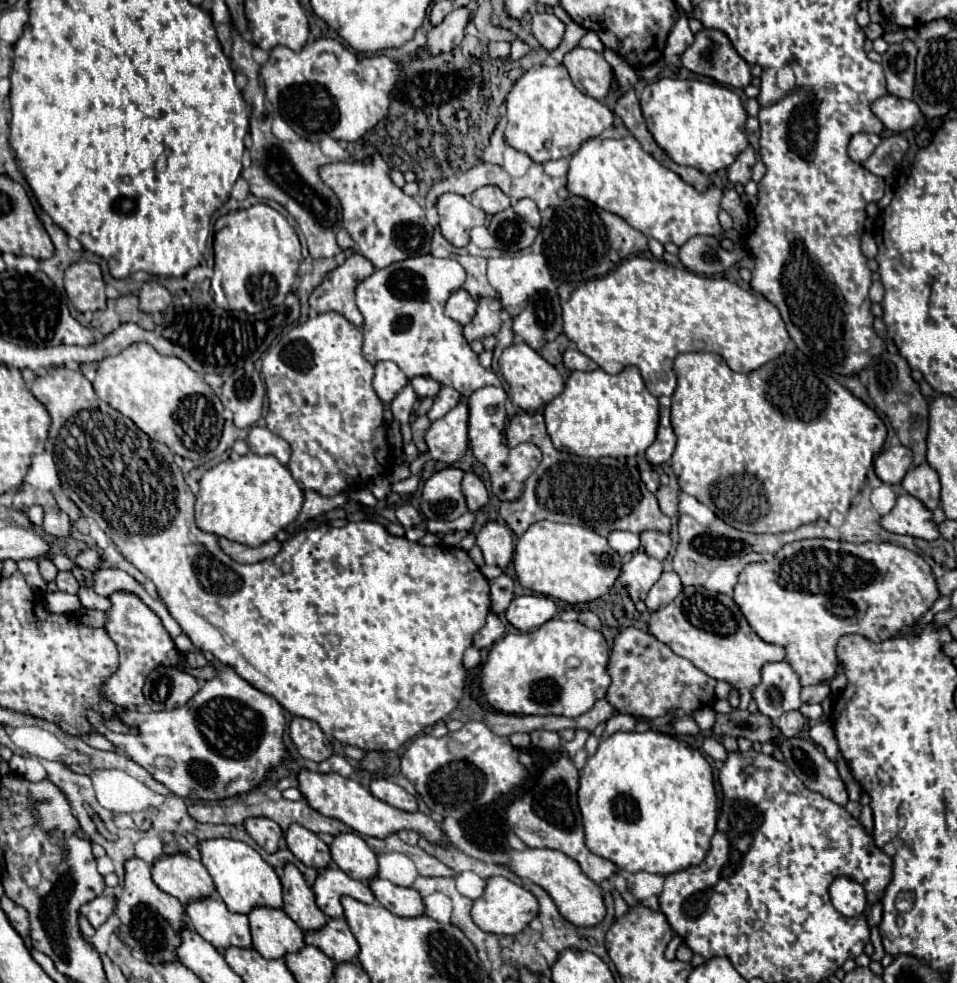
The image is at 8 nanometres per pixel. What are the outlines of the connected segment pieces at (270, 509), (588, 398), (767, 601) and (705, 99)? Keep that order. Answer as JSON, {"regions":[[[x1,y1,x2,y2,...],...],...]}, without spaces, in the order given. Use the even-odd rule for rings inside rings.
{"regions":[[[247,453,235,461,227,459,205,471,199,485,201,489,195,503,197,527,249,547,271,541,277,531,295,521,303,505,303,489,297,485,291,471,271,455,261,457]],[[627,367,617,375,609,375,603,369,589,373,573,371,565,383,565,391,545,405,545,423,547,433,557,449,571,451,581,457,635,457,639,451,645,451,657,435,659,425,659,401,645,387,637,367]],[[801,539,801,541,793,541,793,543,787,543,783,545,775,557,771,561,763,561,763,563,749,563,741,575,739,575,739,581,735,585,735,593,733,593,733,599,735,603,739,605,739,609,743,611,745,619,749,621,751,629,767,643,775,643,775,645,781,645,785,651,787,651,787,661,795,667,795,671,799,671,799,679,803,685,811,685,811,683,823,683,823,681,829,681,835,671,837,671,837,655,835,655,835,647,837,647,837,641,841,635,845,633,859,633,863,637,869,637,873,641,883,641,887,637,895,637,899,635,901,631,909,629,911,625,915,625,917,619,923,617,923,613,937,601,939,593,937,593,937,583,935,583,935,577,931,573,931,567,927,565,927,561,915,553,915,551,909,551,905,547,899,547,899,545,893,545,893,543,847,543,847,541,833,541,833,539]],[[657,79,655,83,649,83,641,97,641,111,647,123,647,129,651,131,657,145,677,163,677,165,689,165,695,167,707,175,729,167,737,155,749,145,747,137,747,111,735,91,729,87,717,85,717,83,705,83,705,81,689,81,689,79]]]}

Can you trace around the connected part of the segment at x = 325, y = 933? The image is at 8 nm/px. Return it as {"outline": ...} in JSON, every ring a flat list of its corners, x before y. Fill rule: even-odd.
{"outline":[[327,919,321,929,303,931,303,937,307,945,319,947,327,957,339,963,343,959,353,959,359,951,359,945,355,943,345,919]]}

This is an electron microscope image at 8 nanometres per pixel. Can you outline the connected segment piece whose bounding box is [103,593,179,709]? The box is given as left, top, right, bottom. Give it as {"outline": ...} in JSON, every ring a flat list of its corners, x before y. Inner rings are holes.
{"outline":[[113,593,111,597,111,609,107,611,107,623,105,629,111,635,111,639,117,643,119,649,119,671,105,683,103,695,123,707,123,709,143,709,143,683,145,677,159,665,159,663,171,663,179,665,179,651,175,649,171,635,161,625,161,619,135,595,131,593]]}

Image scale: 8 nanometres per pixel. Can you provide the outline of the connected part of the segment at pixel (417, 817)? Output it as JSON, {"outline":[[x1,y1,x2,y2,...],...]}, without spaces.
{"outline":[[301,769,297,773,297,789,303,793,307,803,311,803,311,807,315,807,315,811,319,811,321,815,343,821,345,825,349,825,353,831,357,831,361,835,371,835,371,837,383,839,383,835,391,835,401,829,415,829,415,831,423,833,423,837,433,843,443,839,441,837,441,823,437,823,435,819,431,819,419,811,407,813,407,811,395,809,395,807,375,799,369,793,369,789,365,789,357,781,353,781,349,777,341,777,339,773,319,773,319,771]]}

